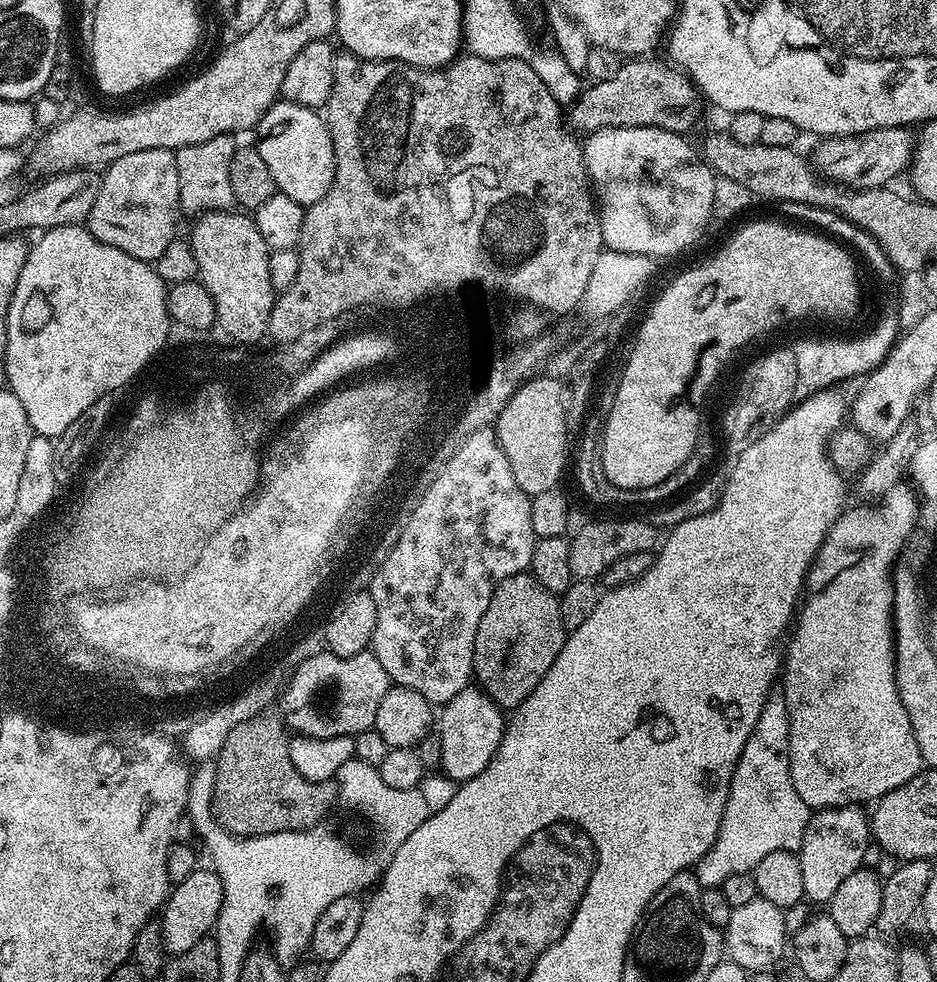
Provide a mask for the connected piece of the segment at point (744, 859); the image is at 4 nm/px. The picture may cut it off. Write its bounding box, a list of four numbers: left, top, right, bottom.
[695,690,810,888]

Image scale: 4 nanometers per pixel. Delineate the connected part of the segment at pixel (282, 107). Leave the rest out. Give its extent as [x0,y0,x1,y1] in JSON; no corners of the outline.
[254,99,336,206]

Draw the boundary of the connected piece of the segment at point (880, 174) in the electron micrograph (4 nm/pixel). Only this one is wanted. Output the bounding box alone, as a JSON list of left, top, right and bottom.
[810,128,917,188]

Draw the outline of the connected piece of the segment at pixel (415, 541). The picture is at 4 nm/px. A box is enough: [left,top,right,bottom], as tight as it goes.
[370,427,538,706]

